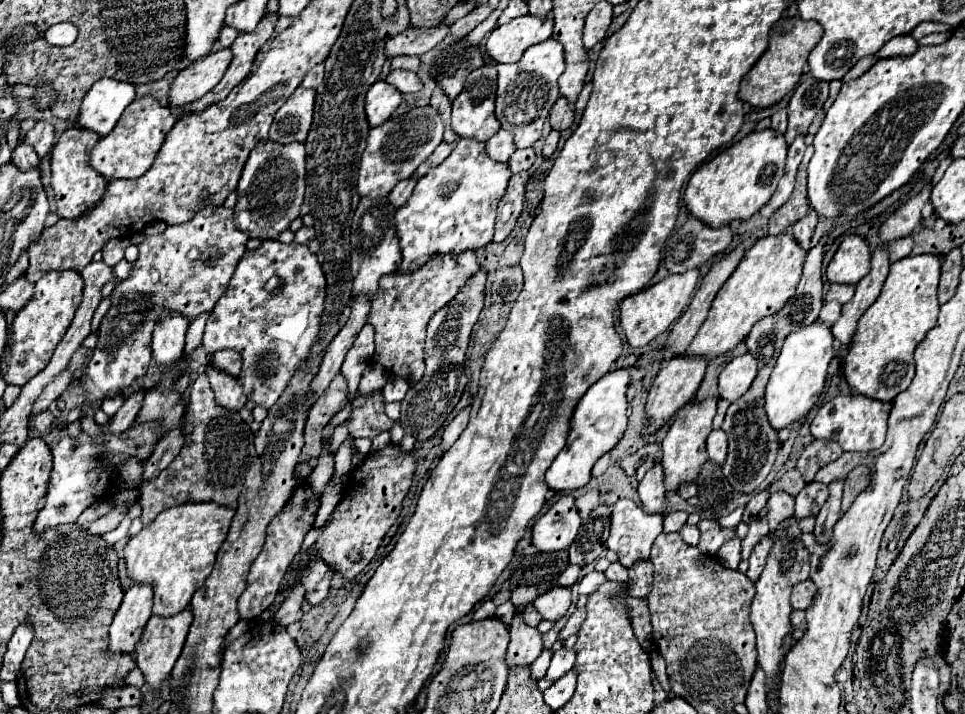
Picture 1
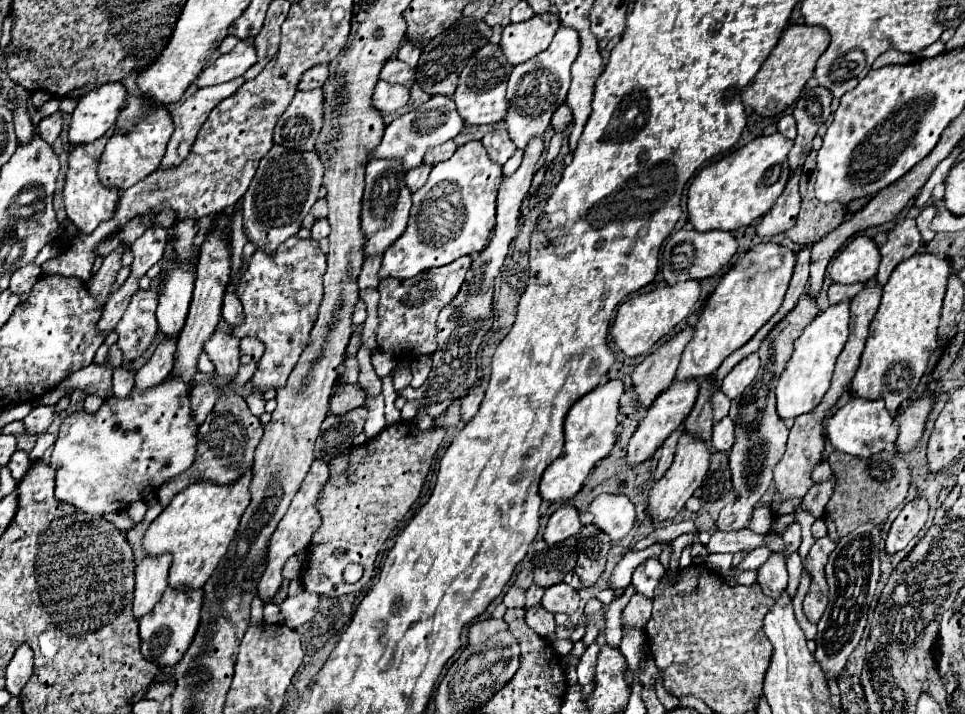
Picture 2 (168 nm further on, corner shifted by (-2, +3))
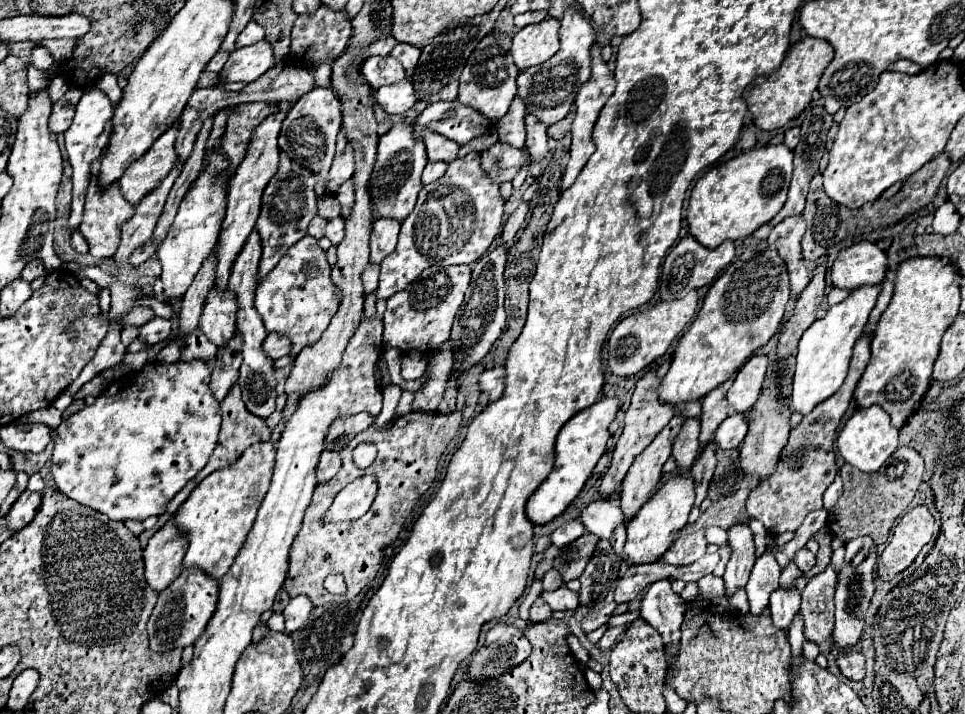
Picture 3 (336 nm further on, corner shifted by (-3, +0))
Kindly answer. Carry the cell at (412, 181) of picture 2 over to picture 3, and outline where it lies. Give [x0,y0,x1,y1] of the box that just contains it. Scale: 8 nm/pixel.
[423,161,449,185]

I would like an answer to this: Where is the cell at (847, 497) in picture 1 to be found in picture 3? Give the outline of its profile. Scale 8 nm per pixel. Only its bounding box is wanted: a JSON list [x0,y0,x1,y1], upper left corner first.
[827,447,923,545]

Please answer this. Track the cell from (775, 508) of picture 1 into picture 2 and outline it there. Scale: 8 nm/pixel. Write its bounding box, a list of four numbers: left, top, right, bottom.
[782,522,800,552]

